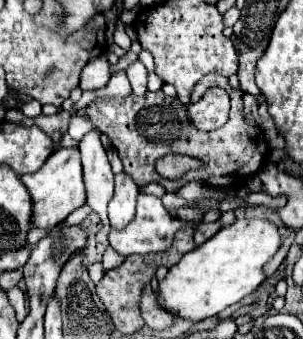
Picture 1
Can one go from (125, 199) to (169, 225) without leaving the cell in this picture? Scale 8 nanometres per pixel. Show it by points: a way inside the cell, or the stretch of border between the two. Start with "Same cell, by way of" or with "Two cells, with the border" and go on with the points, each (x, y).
Two cells, with the border (112, 228), (118, 230), (124, 229), (135, 218), (136, 202), (140, 192)

